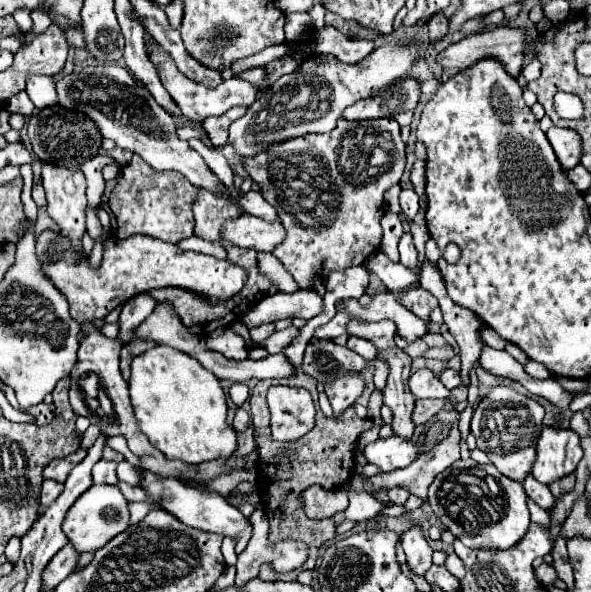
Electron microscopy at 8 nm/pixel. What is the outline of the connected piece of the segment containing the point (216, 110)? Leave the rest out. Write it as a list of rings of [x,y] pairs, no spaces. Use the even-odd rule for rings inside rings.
[[[149,37],[149,41],[151,41],[151,45],[153,45],[153,55],[151,55],[151,61],[155,63],[155,65],[159,65],[159,75],[161,75],[161,83],[165,85],[165,89],[169,91],[169,95],[173,97],[173,101],[177,103],[177,107],[181,109],[181,113],[183,115],[187,115],[187,117],[191,117],[191,119],[195,119],[195,121],[203,121],[205,117],[209,117],[209,115],[221,115],[221,113],[225,113],[229,107],[233,107],[233,105],[251,105],[253,101],[255,101],[255,93],[259,91],[259,87],[255,87],[255,85],[251,85],[251,83],[247,83],[247,81],[243,81],[243,79],[239,79],[239,77],[235,77],[235,79],[227,79],[227,81],[223,81],[219,87],[215,87],[215,89],[211,89],[211,87],[205,87],[205,85],[199,85],[199,83],[195,83],[195,81],[191,81],[191,79],[187,79],[183,73],[179,73],[179,69],[173,65],[173,61],[169,59],[169,55],[161,49],[161,47],[157,47],[157,43]]]

